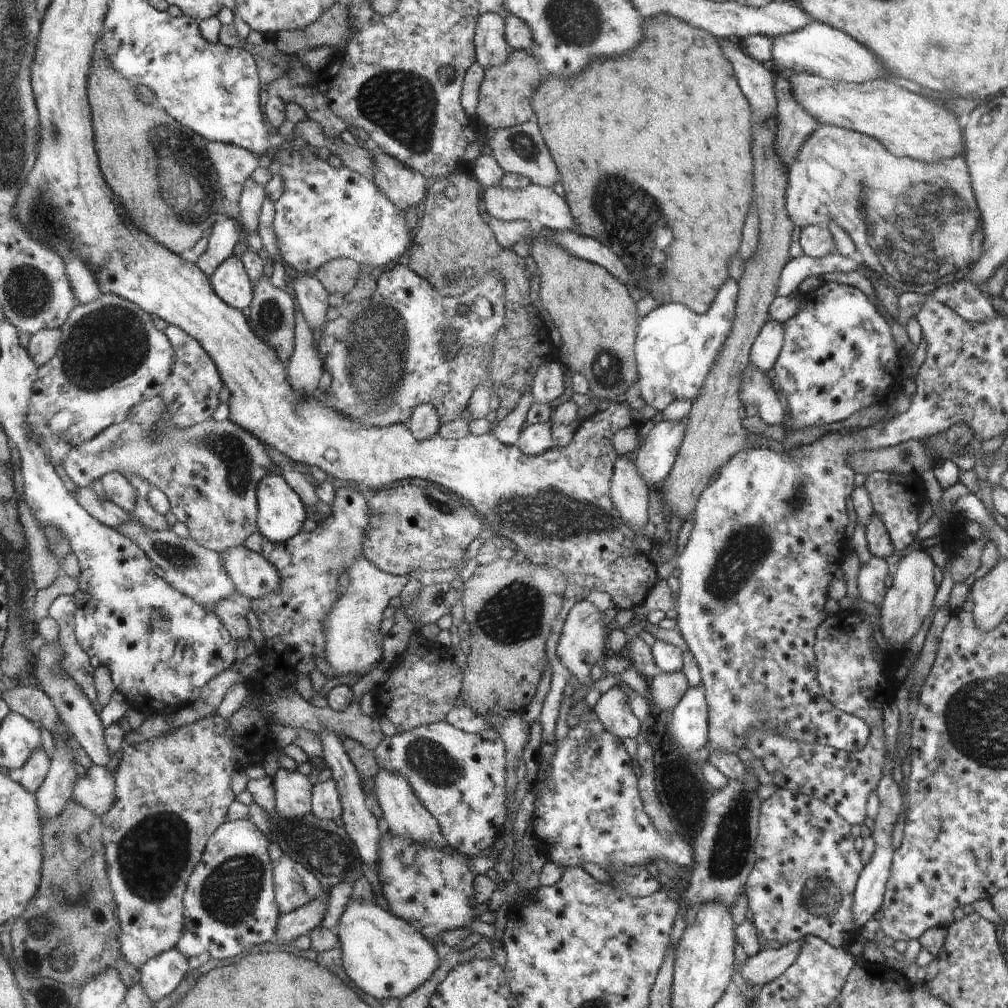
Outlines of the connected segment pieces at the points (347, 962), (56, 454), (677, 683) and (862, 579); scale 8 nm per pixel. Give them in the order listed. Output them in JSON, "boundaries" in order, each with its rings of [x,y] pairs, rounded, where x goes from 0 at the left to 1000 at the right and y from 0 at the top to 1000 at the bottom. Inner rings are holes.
{"boundaries":[[[[347,893],[335,919],[335,931],[340,945],[340,958],[344,968],[349,970],[357,982],[377,993],[399,992],[419,979],[435,962],[438,952],[431,938],[418,925],[401,912],[394,911],[379,895],[373,898],[364,894]]],[[[103,291],[102,294],[94,300],[79,302],[76,307],[73,308],[68,319],[65,319],[62,327],[65,339],[63,339],[63,343],[57,354],[48,362],[40,365],[39,375],[37,382],[34,383],[34,392],[29,404],[27,419],[25,420],[25,427],[28,432],[38,434],[39,442],[44,444],[44,447],[48,450],[50,457],[54,461],[63,462],[64,455],[77,442],[83,441],[85,438],[96,435],[112,422],[127,417],[129,409],[132,408],[131,405],[133,405],[135,401],[143,399],[145,393],[147,393],[147,395],[154,395],[155,393],[161,392],[161,389],[164,387],[164,380],[172,372],[175,351],[169,335],[167,335],[164,329],[159,329],[159,327],[156,327],[155,323],[153,323],[153,315],[151,315],[145,308],[137,304],[136,301],[130,300],[125,296],[120,296],[115,292]]],[[[678,667],[656,668],[644,677],[644,688],[647,694],[659,706],[667,705],[684,685]]],[[[863,552],[863,556],[859,560],[855,560],[853,567],[851,567],[851,592],[853,596],[861,597],[866,599],[869,604],[875,603],[878,590],[881,588],[879,579],[879,571],[881,570],[882,563],[880,562],[880,556],[869,552]]]]}

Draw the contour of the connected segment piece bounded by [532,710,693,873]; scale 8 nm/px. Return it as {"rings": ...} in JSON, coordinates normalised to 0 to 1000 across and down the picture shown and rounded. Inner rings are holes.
{"rings":[[[588,704],[574,713],[563,730],[552,736],[544,784],[532,796],[528,813],[532,827],[546,843],[548,856],[559,862],[593,857],[605,866],[619,860],[639,860],[651,852],[672,860],[688,857],[687,837],[673,825],[666,830],[657,826],[639,804],[618,734],[601,725]]]}

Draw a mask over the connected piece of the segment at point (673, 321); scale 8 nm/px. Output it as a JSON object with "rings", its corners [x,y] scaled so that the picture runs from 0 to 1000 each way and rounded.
{"rings":[[[722,276],[702,311],[691,312],[674,301],[649,306],[637,315],[633,327],[631,355],[637,380],[637,396],[643,403],[657,409],[670,398],[688,398],[698,384],[711,353],[719,345],[731,315],[734,286]]]}

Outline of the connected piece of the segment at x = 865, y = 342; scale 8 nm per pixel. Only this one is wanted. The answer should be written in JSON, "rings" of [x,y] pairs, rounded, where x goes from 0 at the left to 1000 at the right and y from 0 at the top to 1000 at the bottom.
{"rings":[[[818,280],[813,286],[810,286],[808,290],[802,291],[796,294],[794,309],[785,314],[778,321],[779,327],[779,340],[778,345],[775,347],[775,352],[771,356],[771,362],[768,363],[768,373],[770,373],[770,379],[774,384],[774,388],[780,394],[782,400],[781,419],[791,425],[798,425],[803,423],[813,423],[816,421],[825,421],[829,417],[840,416],[845,409],[861,404],[863,401],[871,400],[871,397],[879,395],[881,391],[881,385],[887,381],[887,371],[891,371],[891,353],[889,353],[889,345],[887,345],[887,337],[883,333],[883,325],[881,325],[881,319],[877,317],[877,313],[865,304],[865,300],[849,286],[843,286],[841,283],[831,282],[828,280]]]}

